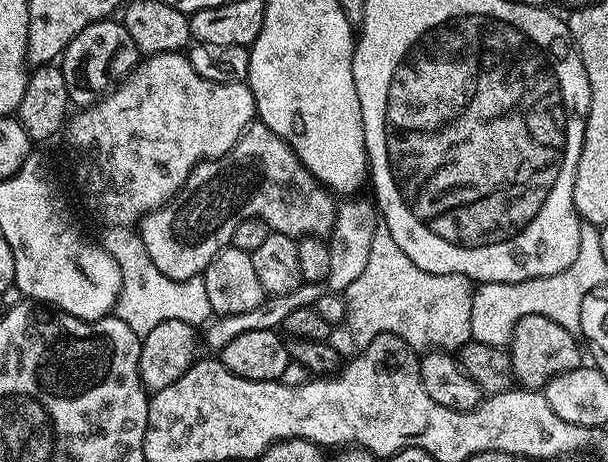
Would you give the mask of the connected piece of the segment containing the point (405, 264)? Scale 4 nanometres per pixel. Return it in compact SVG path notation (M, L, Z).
M382 220L373 223L372 244L368 263L360 277L356 278L344 291L347 304L348 325L358 345L367 345L374 336L392 334L404 340L417 352L429 349L459 350L472 338L470 328L471 309L475 285L471 278L461 274L432 274L418 268L416 264L394 243L389 226Z

